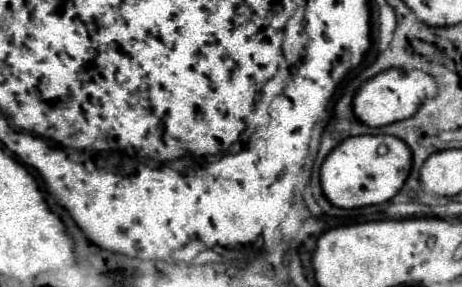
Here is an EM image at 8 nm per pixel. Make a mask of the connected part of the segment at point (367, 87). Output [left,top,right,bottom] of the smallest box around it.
[352,68,438,128]

